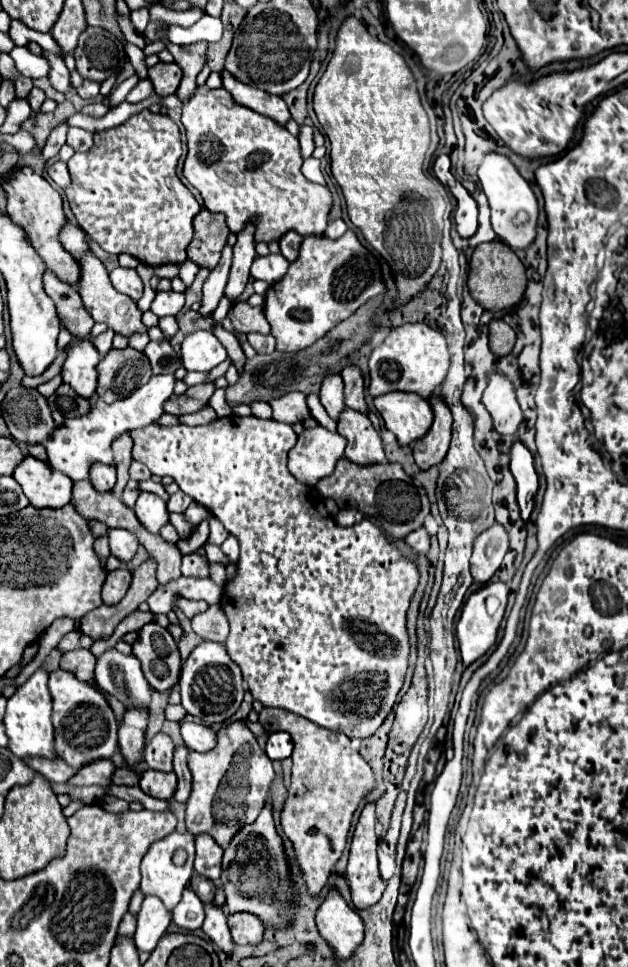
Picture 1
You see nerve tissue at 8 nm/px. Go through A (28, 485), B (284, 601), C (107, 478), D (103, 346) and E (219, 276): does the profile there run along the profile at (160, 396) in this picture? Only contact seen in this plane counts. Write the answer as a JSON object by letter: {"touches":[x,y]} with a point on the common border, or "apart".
{"A":{"touches":[59,472]},"B":{"touches":[142,426]},"C":{"touches":[99,462]},"D":"apart","E":"apart"}

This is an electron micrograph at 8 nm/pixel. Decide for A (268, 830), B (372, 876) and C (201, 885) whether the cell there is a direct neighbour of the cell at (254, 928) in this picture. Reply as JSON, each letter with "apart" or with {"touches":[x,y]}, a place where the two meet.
{"A":{"touches":[248,912]},"B":"apart","C":"apart"}

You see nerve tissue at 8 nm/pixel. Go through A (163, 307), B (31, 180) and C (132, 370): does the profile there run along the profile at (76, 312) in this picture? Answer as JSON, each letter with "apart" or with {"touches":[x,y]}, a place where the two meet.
{"A":"apart","B":{"touches":[62,280]},"C":"apart"}

